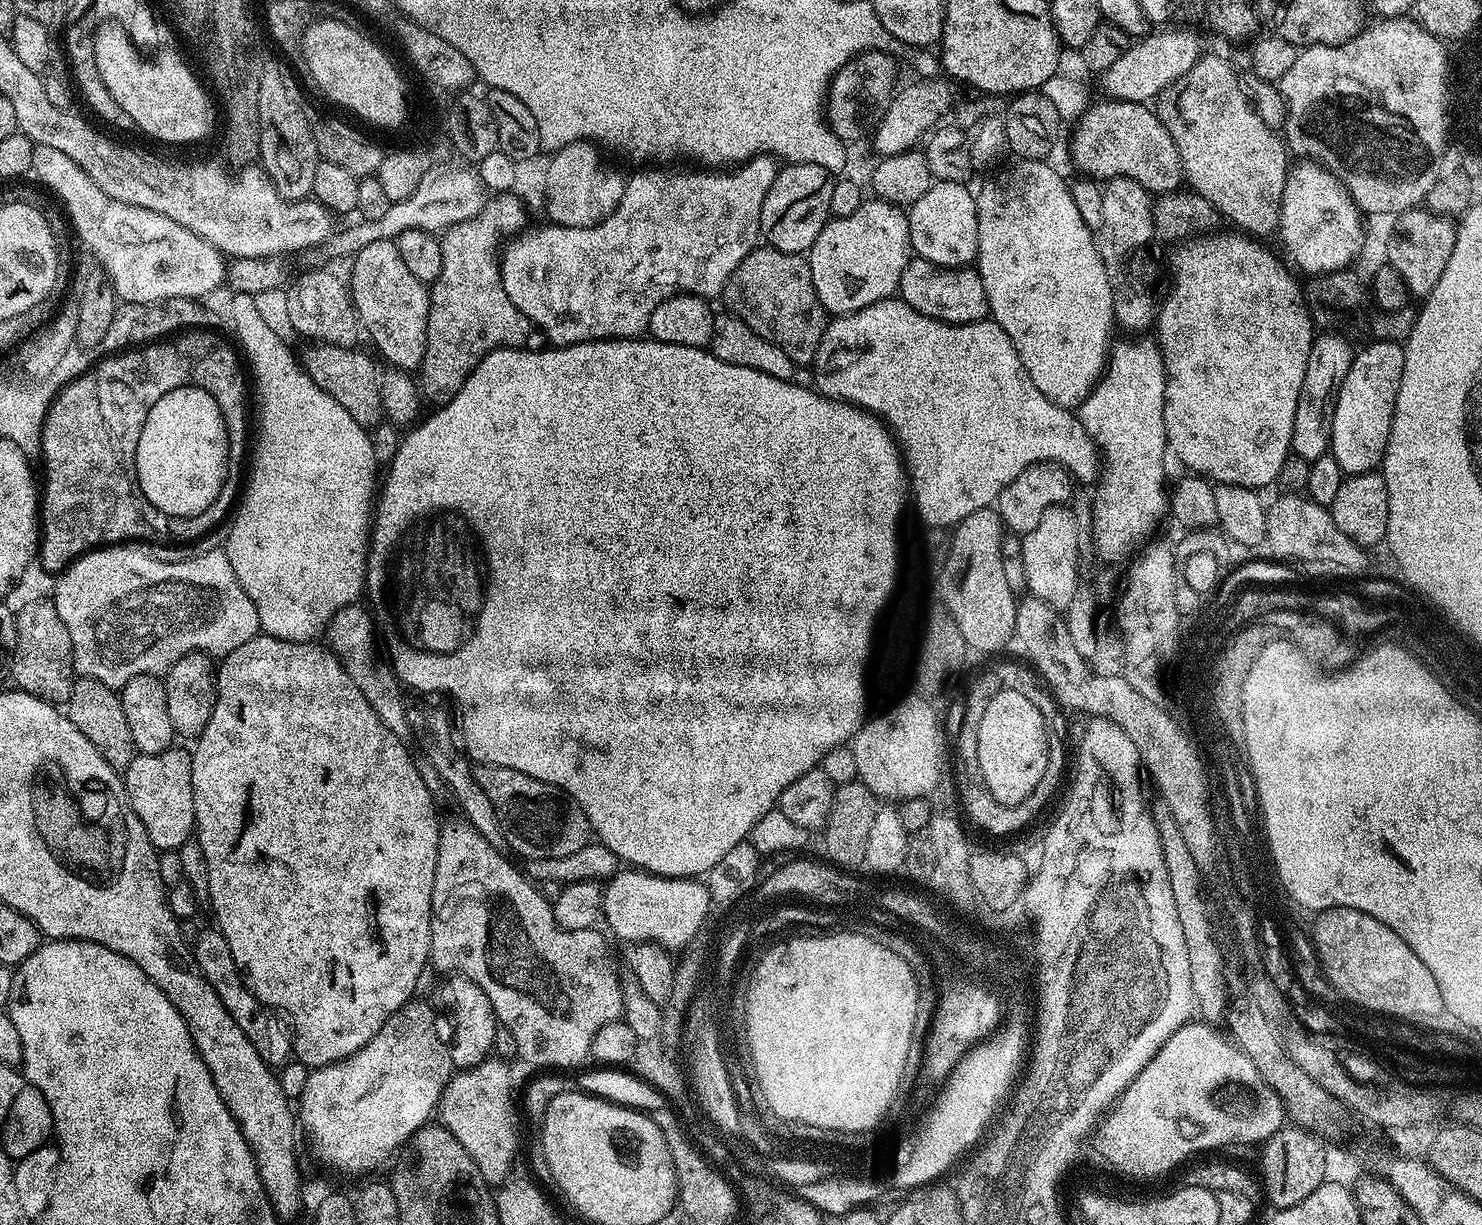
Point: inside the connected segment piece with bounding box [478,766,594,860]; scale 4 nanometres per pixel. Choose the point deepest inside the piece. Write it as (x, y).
(550, 825)

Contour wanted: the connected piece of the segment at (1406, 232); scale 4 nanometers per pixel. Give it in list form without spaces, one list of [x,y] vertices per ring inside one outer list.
[[[1428,210],[1399,213],[1396,222],[1396,233],[1388,244],[1387,263],[1402,274],[1402,282],[1406,282],[1413,297],[1426,298],[1434,286],[1438,286],[1438,278],[1442,278],[1442,270],[1446,270],[1446,262],[1450,262],[1450,254],[1454,254],[1457,225],[1451,219],[1441,218]]]

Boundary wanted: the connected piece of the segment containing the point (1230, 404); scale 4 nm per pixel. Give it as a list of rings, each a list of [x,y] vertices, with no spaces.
[[[1219,234],[1211,235],[1209,238],[1200,238],[1195,242],[1189,243],[1185,250],[1184,256],[1188,259],[1188,264],[1184,264],[1180,268],[1180,273],[1176,276],[1176,285],[1172,288],[1172,293],[1168,296],[1168,301],[1163,301],[1162,307],[1158,312],[1158,326],[1160,336],[1158,335],[1158,342],[1161,346],[1161,351],[1164,354],[1164,366],[1168,371],[1168,381],[1166,382],[1166,390],[1164,391],[1164,428],[1168,431],[1168,448],[1185,464],[1189,473],[1203,476],[1217,485],[1233,484],[1234,486],[1246,487],[1255,490],[1263,490],[1267,484],[1275,485],[1279,478],[1279,471],[1282,470],[1282,464],[1286,462],[1288,456],[1292,452],[1292,431],[1294,430],[1294,410],[1298,410],[1298,394],[1302,390],[1302,382],[1306,378],[1306,366],[1310,358],[1310,350],[1312,349],[1312,342],[1314,339],[1314,325],[1312,323],[1312,316],[1308,313],[1308,301],[1306,299],[1305,289],[1302,284],[1299,284],[1294,277],[1288,273],[1289,265],[1279,260],[1274,253],[1268,248],[1263,248],[1261,241],[1256,238],[1249,238],[1244,234],[1235,234],[1236,236],[1218,236]]]

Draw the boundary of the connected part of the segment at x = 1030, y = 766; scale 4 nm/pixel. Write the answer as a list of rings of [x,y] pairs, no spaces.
[[[1001,687],[986,707],[979,723],[978,766],[990,794],[1003,804],[1017,804],[1026,798],[1034,787],[1032,772],[1038,772],[1038,726],[1032,716],[1032,701],[1026,693],[1007,692]]]

